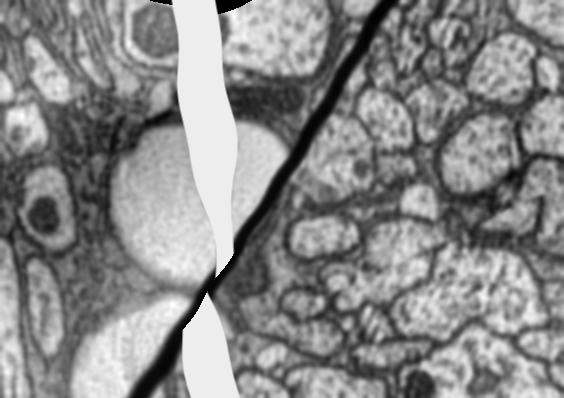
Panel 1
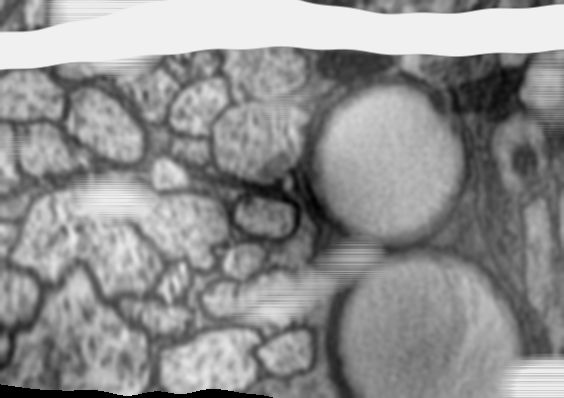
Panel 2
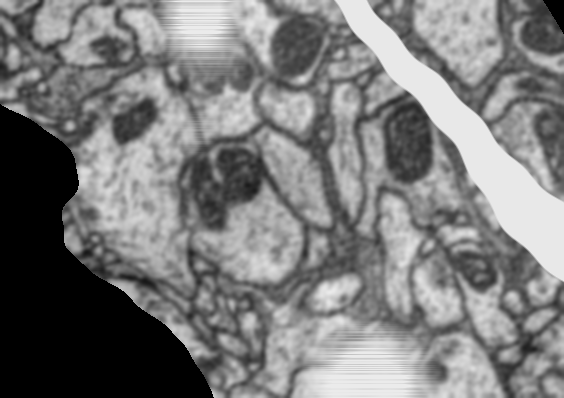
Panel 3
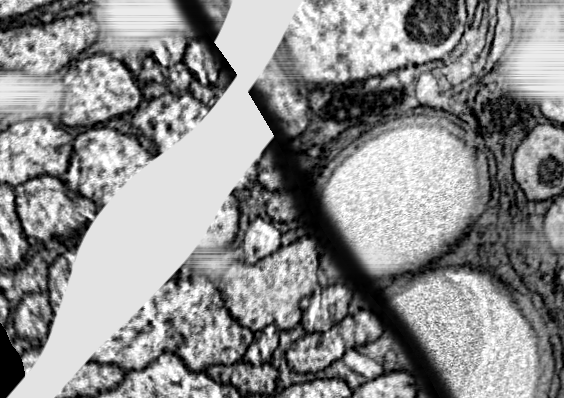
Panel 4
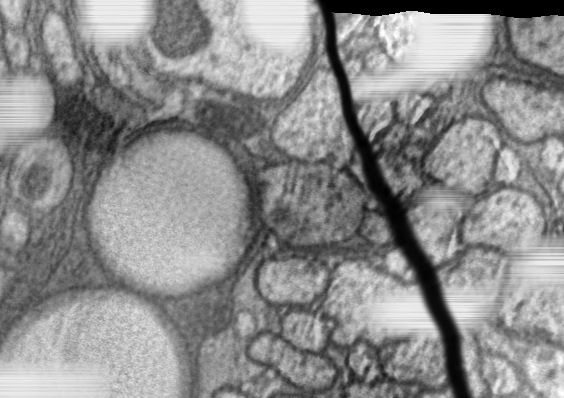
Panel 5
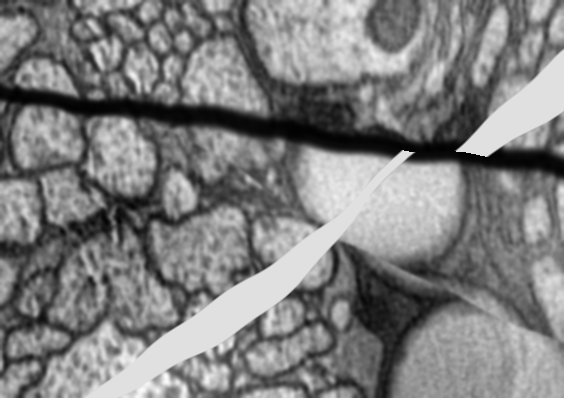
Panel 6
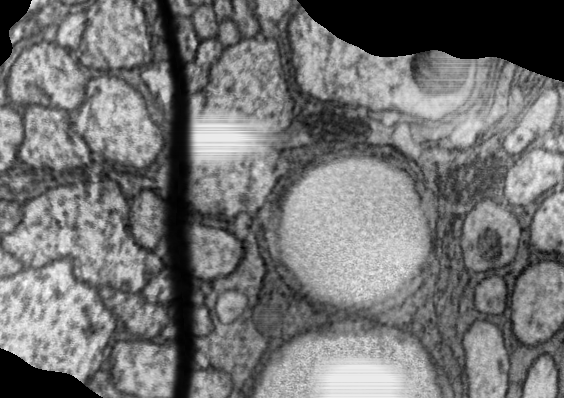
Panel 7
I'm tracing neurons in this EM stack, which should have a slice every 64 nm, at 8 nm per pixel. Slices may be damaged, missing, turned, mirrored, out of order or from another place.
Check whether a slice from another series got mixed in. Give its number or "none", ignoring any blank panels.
3

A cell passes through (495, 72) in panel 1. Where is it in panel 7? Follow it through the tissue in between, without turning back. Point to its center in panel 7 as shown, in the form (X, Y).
(115, 37)

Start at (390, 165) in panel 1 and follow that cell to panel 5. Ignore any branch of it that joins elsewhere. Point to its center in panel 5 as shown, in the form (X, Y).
(381, 229)

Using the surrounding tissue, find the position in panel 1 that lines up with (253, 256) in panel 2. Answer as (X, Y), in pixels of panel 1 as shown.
(335, 277)

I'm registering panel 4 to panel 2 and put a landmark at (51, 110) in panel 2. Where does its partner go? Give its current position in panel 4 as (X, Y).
(52, 163)

